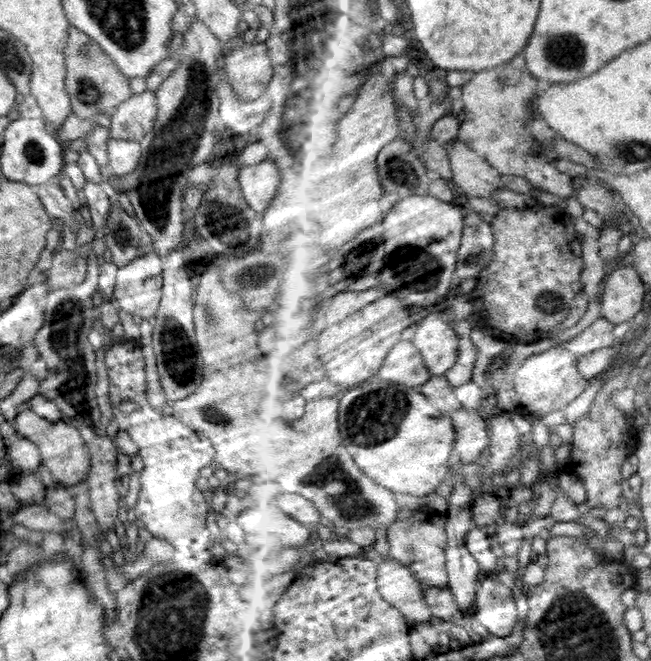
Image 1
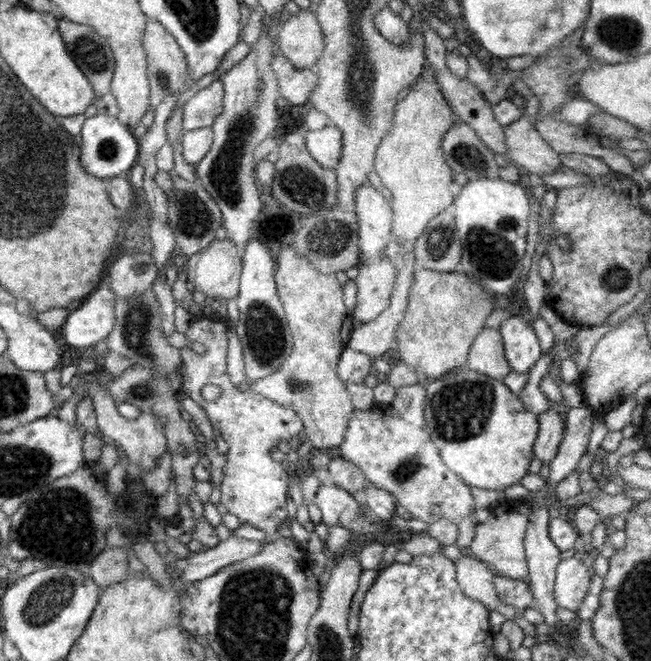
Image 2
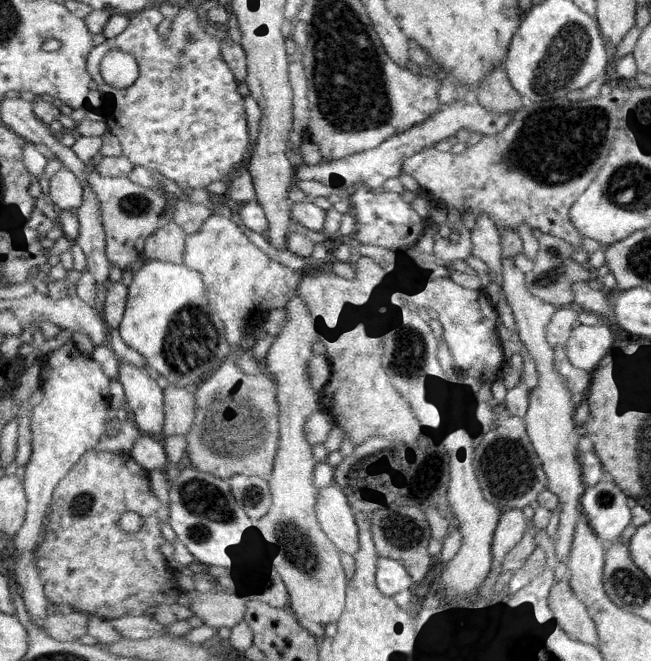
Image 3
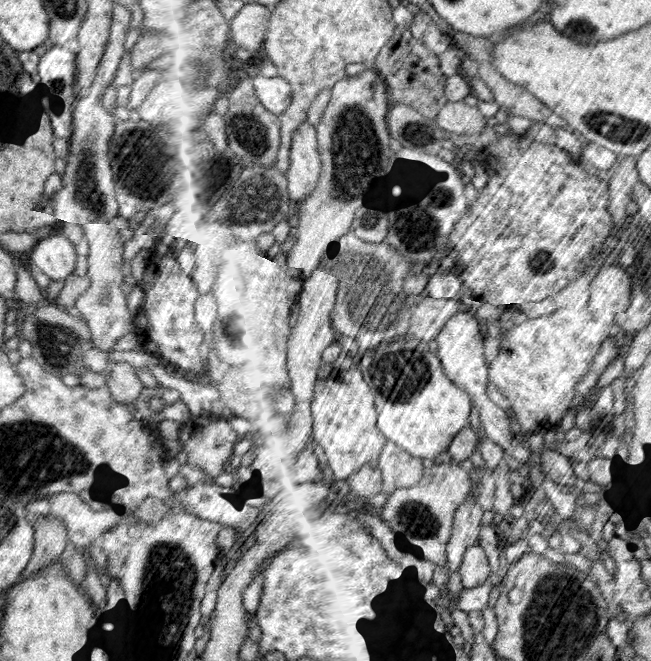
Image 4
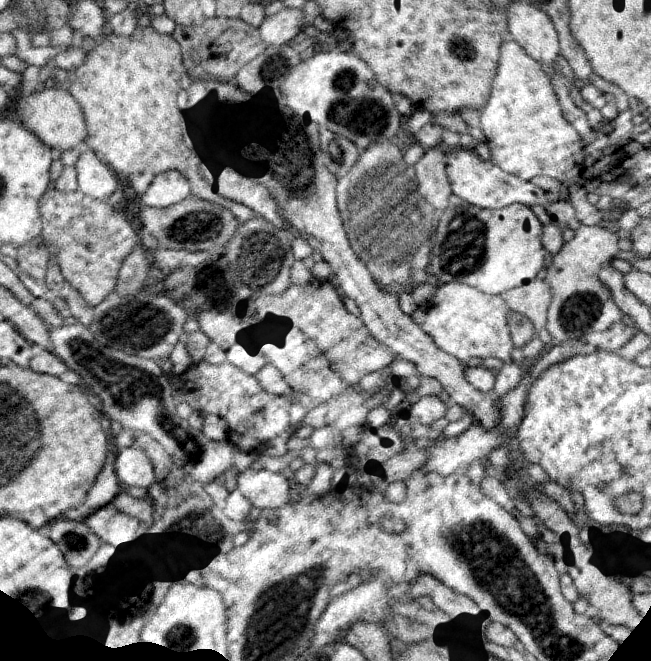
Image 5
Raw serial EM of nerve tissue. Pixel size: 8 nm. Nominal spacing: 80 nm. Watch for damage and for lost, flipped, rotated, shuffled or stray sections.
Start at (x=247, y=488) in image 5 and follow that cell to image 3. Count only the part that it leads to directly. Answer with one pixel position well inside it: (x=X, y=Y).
(x=486, y=242)

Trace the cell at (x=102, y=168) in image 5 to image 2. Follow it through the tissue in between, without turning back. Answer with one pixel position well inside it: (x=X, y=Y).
(x=296, y=86)

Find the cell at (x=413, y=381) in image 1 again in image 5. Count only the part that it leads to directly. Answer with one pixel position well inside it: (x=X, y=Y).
(x=435, y=184)

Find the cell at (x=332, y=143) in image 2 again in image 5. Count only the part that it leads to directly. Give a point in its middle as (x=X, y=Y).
(x=168, y=188)

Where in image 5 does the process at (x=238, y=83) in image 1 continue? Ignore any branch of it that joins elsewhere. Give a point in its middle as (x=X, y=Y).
(x=53, y=115)

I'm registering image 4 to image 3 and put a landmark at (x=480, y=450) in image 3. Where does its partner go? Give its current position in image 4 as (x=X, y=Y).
(x=165, y=196)

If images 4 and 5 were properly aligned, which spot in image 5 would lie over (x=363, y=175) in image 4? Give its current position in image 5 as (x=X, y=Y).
(x=290, y=138)

